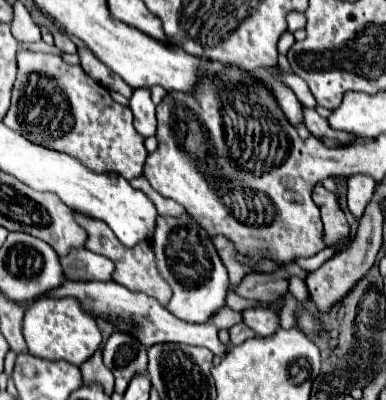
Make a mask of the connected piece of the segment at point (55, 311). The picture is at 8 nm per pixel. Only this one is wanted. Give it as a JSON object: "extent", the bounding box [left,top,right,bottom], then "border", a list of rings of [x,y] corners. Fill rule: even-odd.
{"extent":[23,297,101,367],"border":[[[41,297],[31,303],[25,311],[23,335],[31,355],[47,361],[67,361],[77,367],[91,359],[101,345],[101,333],[95,319],[91,315],[85,315],[81,305],[73,297]]]}

